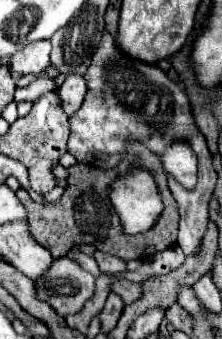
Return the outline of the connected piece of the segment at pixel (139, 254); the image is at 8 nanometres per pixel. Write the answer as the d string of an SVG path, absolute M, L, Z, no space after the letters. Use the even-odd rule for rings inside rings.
M134 146L128 150L128 154L130 154L130 158L132 156L140 158L142 164L146 164L146 168L154 174L154 178L160 186L162 200L164 200L164 212L162 212L160 220L146 234L138 234L138 236L122 234L122 226L120 226L118 216L108 198L108 186L116 178L116 168L102 170L102 168L94 168L88 164L74 164L74 166L66 168L68 170L68 178L66 178L68 186L64 188L64 194L56 202L36 202L30 198L30 194L24 188L20 188L16 192L16 196L20 198L20 202L24 204L24 208L28 212L28 222L30 222L34 238L38 240L38 244L44 244L50 250L52 258L66 256L68 250L78 244L92 244L98 250L104 250L106 254L112 254L124 262L130 262L130 260L144 260L146 256L154 256L176 244L178 220L180 220L178 204L168 190L168 182L160 168L158 156L152 154L146 146Z

